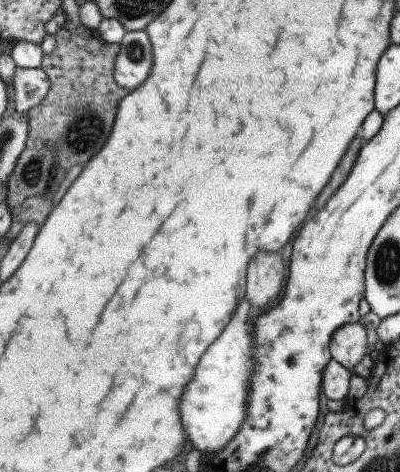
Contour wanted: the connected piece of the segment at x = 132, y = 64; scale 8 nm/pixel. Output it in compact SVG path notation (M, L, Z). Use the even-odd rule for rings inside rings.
M144 30L126 31L113 64L113 80L129 91L147 78L151 68L151 43Z

